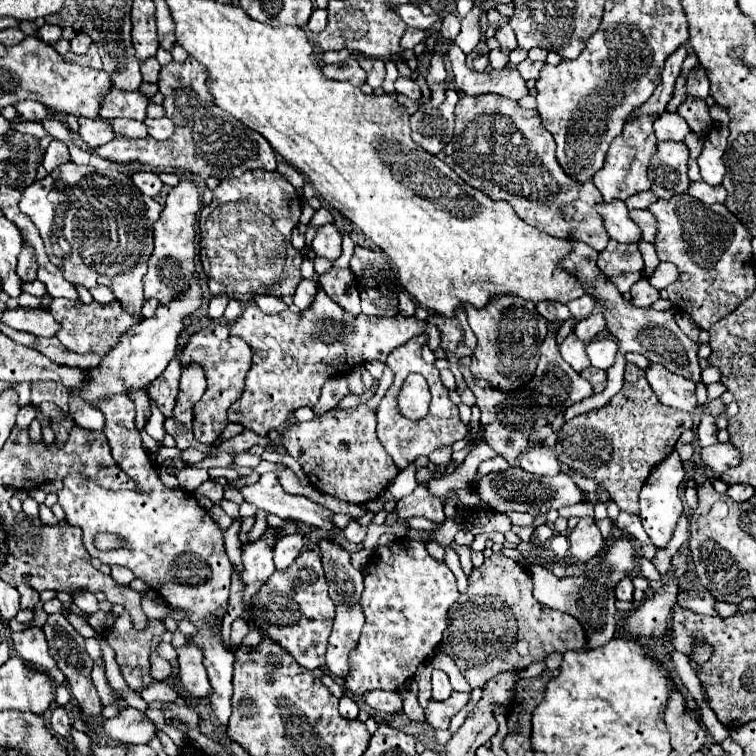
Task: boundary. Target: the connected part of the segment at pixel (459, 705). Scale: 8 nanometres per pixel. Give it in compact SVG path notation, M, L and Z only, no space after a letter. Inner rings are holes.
M457 691L447 701L441 701L441 703L431 701L429 707L425 709L427 723L431 723L435 729L449 729L451 717L457 711L461 711L467 703L469 703L469 695L467 693L457 693Z

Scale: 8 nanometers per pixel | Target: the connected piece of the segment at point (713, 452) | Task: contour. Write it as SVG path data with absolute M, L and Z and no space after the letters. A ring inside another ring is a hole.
M715 443L711 447L701 449L701 459L705 467L709 467L715 475L721 475L731 467L737 467L741 461L741 455L739 455L739 449L733 447L733 443Z

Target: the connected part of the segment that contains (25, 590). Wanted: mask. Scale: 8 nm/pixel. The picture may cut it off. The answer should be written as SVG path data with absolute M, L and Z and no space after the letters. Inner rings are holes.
M19 585L17 589L21 593L21 609L35 609L39 603L39 593L29 585Z

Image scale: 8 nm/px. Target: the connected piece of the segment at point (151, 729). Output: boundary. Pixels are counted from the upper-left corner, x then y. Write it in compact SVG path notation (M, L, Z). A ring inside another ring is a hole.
M127 707L127 709L119 711L117 717L107 719L103 729L111 739L127 743L127 745L149 743L157 733L155 723L145 713L141 713L133 707Z

